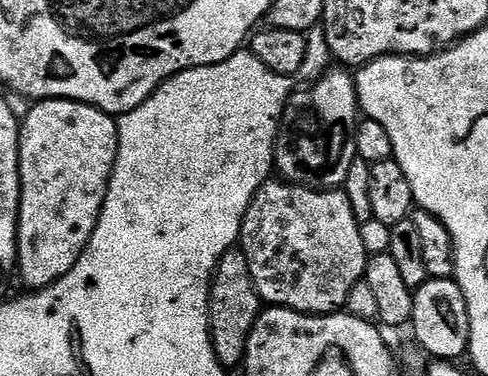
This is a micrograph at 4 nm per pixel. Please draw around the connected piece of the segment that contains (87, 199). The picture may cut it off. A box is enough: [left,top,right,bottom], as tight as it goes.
[17,100,118,290]

